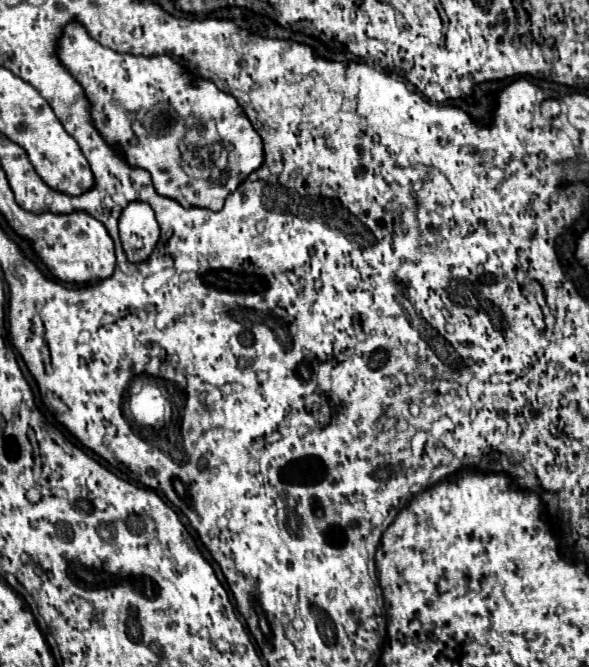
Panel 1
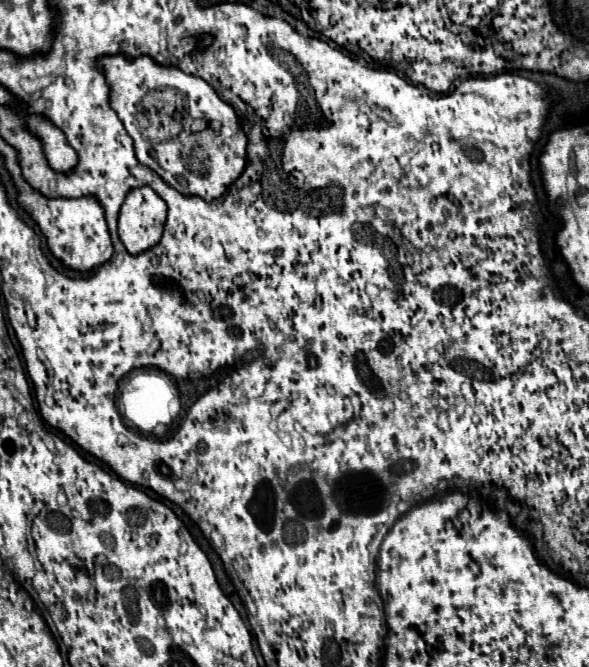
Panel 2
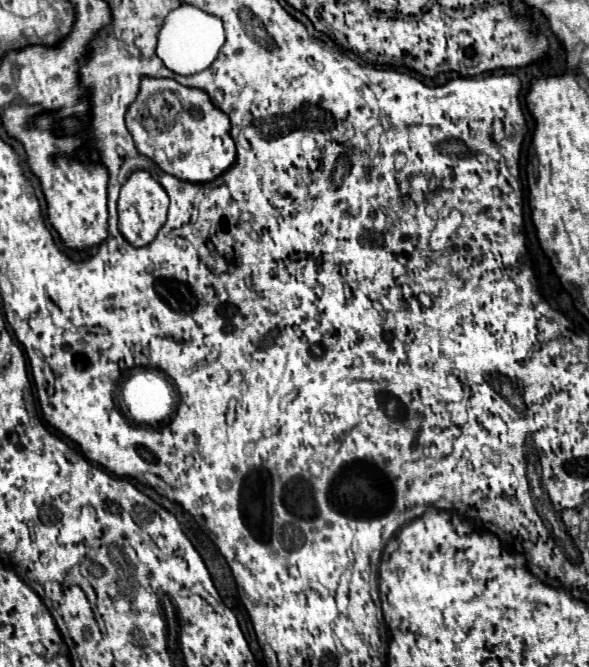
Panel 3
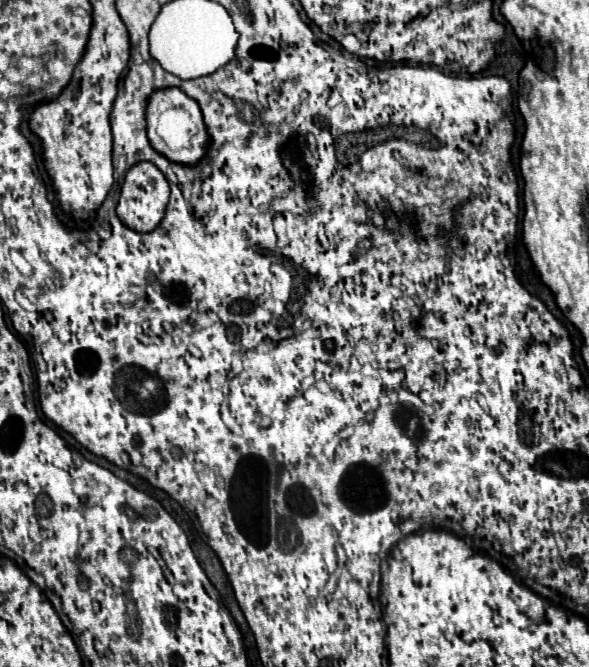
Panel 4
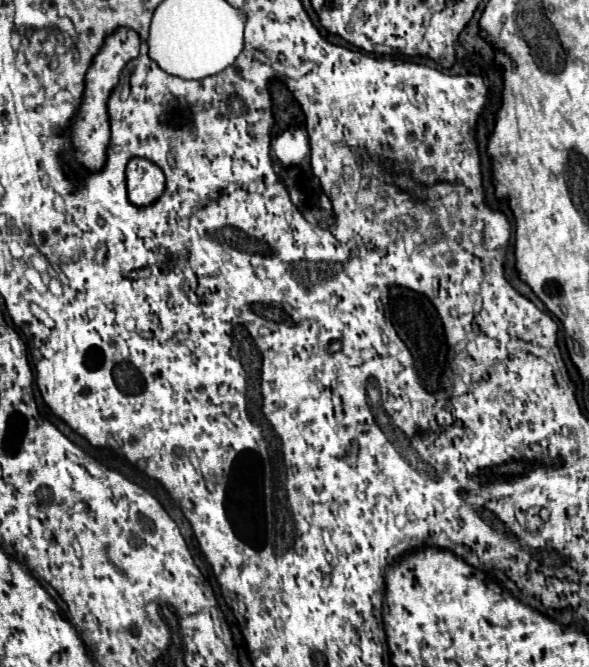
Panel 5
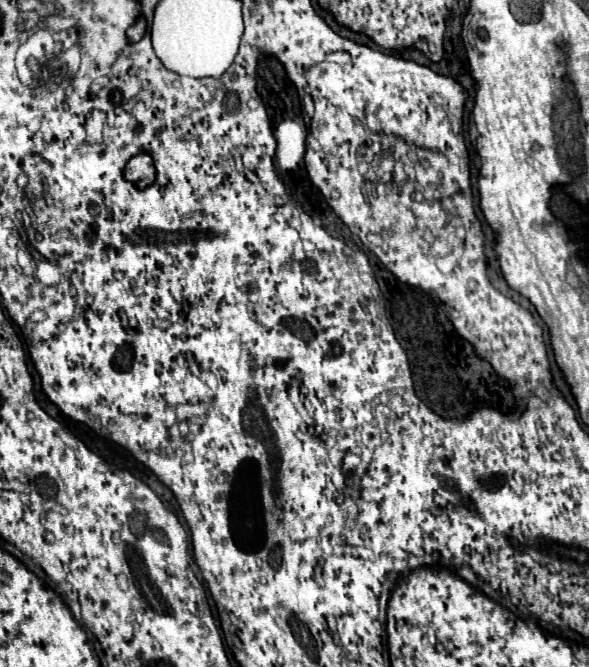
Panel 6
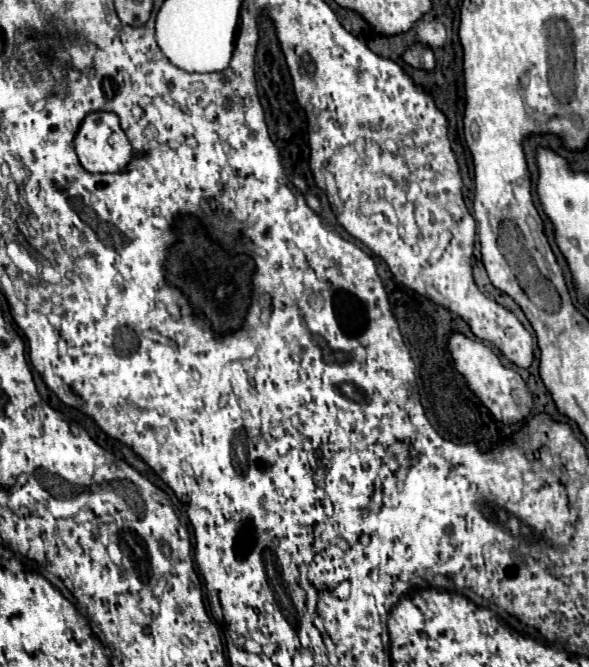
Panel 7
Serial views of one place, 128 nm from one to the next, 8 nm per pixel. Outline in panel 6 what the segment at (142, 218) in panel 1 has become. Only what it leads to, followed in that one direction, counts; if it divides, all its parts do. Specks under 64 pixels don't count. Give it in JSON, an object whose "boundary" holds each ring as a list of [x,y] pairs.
{"boundary":[[[148,152],[136,154],[124,166],[124,178],[128,182],[136,184],[138,188],[146,188],[148,184],[152,184],[154,176],[156,176],[156,170],[154,170],[152,156],[148,156]]]}

